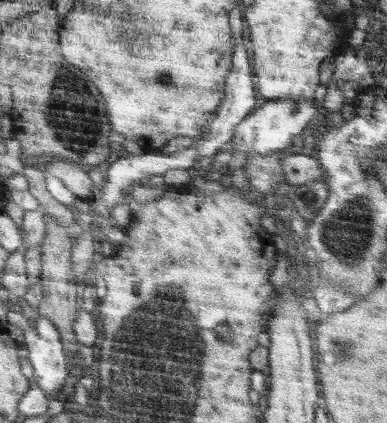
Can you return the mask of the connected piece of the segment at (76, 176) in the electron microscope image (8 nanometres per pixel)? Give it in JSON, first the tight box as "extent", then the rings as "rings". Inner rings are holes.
{"extent":[46,161,97,200],"rings":[[[53,161],[46,165],[46,170],[64,180],[66,185],[79,197],[89,200],[96,196],[97,192],[93,191],[96,183],[93,182],[88,172],[81,168],[80,164],[75,164],[75,161]]]}

